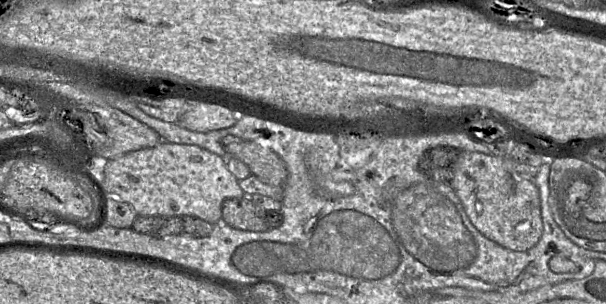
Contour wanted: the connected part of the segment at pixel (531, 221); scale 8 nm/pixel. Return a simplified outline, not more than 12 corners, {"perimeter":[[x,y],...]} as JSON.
{"perimeter":[[461,152],[450,186],[481,234],[513,251],[539,241],[533,181],[502,157]]}

